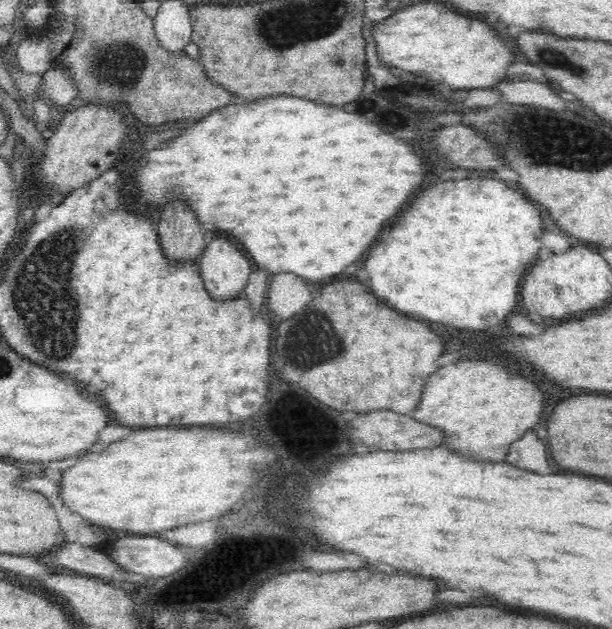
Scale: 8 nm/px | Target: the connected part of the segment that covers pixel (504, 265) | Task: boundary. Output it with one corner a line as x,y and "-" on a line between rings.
499,179
443,181
423,189
369,251
365,269
369,271
371,289
377,297
387,299
393,309
397,307
403,313
415,313
455,329
485,331
503,323
515,311
521,277
541,251
541,221
541,211
532,201

